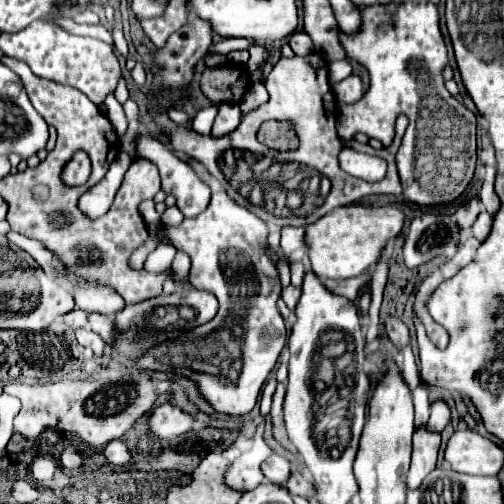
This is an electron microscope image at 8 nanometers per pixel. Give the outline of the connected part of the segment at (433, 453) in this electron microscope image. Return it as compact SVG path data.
M417 430L413 434L413 460L407 476L409 488L419 488L425 476L435 468L439 444L441 444L441 436L437 432Z

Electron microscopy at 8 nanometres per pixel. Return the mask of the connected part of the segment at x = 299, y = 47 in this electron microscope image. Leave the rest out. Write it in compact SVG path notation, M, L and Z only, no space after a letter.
M295 32L295 34L291 36L289 44L291 44L295 56L307 56L307 54L311 54L311 48L313 48L311 38L309 38L307 34L299 34L299 32Z

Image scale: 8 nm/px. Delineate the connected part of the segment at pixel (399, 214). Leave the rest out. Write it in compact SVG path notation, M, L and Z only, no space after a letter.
M349 204L307 226L311 268L319 278L353 278L377 264L387 244L399 236L405 214L397 206Z

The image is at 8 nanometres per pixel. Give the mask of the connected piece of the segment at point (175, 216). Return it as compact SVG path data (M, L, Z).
M171 206L171 208L167 208L163 214L161 214L161 222L165 224L165 226L177 226L177 224L181 224L183 222L183 214L181 214L181 210L177 208L177 206Z

